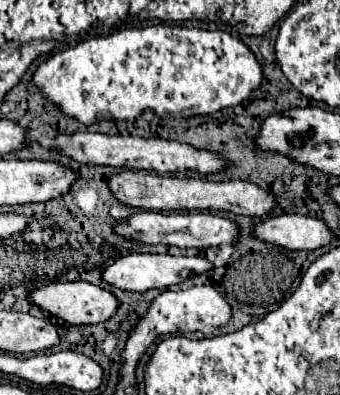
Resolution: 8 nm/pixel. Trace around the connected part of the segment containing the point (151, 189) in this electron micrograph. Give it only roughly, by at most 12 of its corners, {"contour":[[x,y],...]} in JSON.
{"contour":[[108,178],[122,204],[144,210],[226,210],[262,216],[276,200],[256,184]]}

